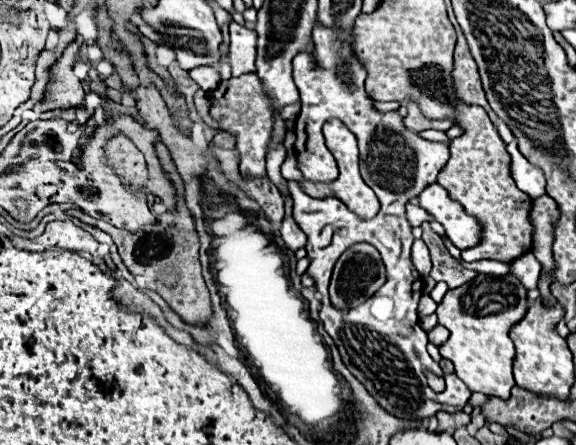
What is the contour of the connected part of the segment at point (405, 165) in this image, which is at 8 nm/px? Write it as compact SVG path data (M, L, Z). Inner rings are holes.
M316 22L312 30L312 42L314 52L300 52L292 62L294 82L302 100L302 112L296 118L294 128L298 168L304 178L312 182L334 182L338 178L336 160L326 148L322 136L322 124L328 118L338 118L358 138L362 180L376 192L380 200L380 212L370 220L362 220L340 200L314 200L306 196L296 182L288 182L288 190L294 200L294 220L308 236L308 274L316 280L316 288L322 294L320 320L340 350L344 366L356 376L356 380L364 384L364 388L378 400L384 410L406 420L422 420L434 416L440 410L458 412L464 408L472 392L456 374L444 376L438 362L434 362L426 350L428 336L420 328L416 314L418 300L422 296L422 276L410 260L414 238L412 226L406 218L406 204L416 198L428 184L434 184L436 176L444 168L444 162L448 162L448 146L442 142L428 142L416 132L410 132L398 112L378 112L374 108L374 100L364 90L366 72L352 50L350 32L332 30ZM320 234L334 234L326 248L318 246ZM356 242L368 242L380 252L386 266L386 282L360 308L334 310L328 298L330 274L340 254ZM424 368L444 376L446 390L442 394L436 394L428 388L426 376L422 372Z

